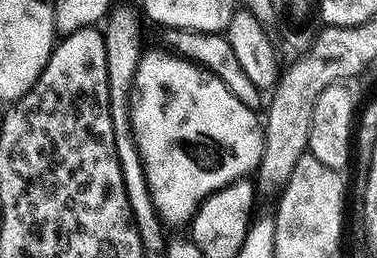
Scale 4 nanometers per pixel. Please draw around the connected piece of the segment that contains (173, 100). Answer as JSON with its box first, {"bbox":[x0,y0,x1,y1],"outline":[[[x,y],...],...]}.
{"bbox":[130,51,264,224],"outline":[[[158,51],[145,54],[140,59],[130,100],[131,129],[154,208],[163,224],[189,224],[198,206],[213,191],[257,172],[262,159],[264,127],[259,116],[257,119],[254,115],[257,115],[255,108],[244,105],[244,101],[231,93],[224,81],[189,60],[172,53],[161,55]]]}

